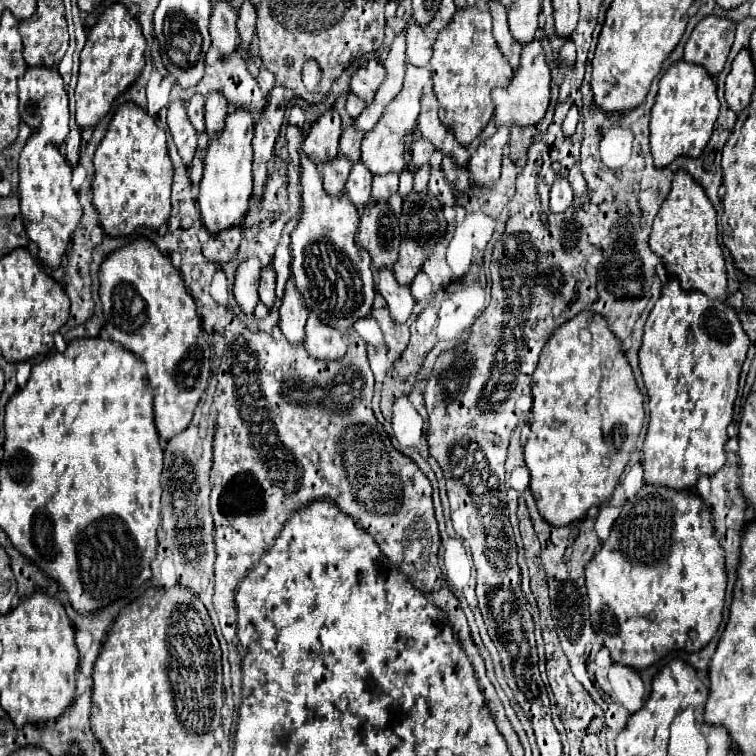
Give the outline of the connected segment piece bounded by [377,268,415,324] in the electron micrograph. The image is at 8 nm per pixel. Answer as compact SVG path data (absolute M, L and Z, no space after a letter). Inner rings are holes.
M381 268L379 270L377 292L385 298L389 310L391 310L391 318L397 324L403 324L411 316L411 310L415 306L415 298L411 296L409 286L403 286L395 280L391 268Z

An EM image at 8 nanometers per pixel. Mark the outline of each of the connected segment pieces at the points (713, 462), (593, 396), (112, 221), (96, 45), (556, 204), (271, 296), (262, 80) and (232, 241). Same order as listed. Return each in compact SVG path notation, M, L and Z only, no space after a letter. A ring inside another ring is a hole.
M671 278L661 298L653 306L639 350L639 368L649 394L649 426L643 442L645 484L659 484L671 490L695 488L701 476L713 476L725 464L727 426L733 420L733 402L739 390L739 374L749 348L749 338L733 308L723 300L709 298L701 292L685 292L679 282Z
M581 312L567 324L559 326L543 346L539 364L533 372L533 420L531 434L525 444L525 466L529 470L529 488L537 502L539 514L551 526L571 524L585 518L591 506L599 506L613 496L617 480L625 470L643 426L643 396L635 384L631 366L621 352L619 340L607 328L605 318ZM587 328L593 334L591 344L579 340L579 332Z
M131 102L119 106L95 152L93 164L93 204L99 214L99 224L107 236L119 238L129 236L139 226L159 230L167 224L171 214L173 164L167 150L165 130L159 130L157 120L143 108Z
M113 4L107 8L99 22L89 30L85 48L81 52L79 82L75 88L77 124L79 128L95 128L111 110L115 98L125 92L141 74L145 66L145 36L139 22L127 12L125 6Z
M555 178L551 186L551 212L565 212L573 202L573 190L567 178Z
M261 268L261 280L259 280L259 300L271 308L275 302L275 270L269 268Z
M259 66L259 74L257 74L257 82L259 82L259 86L261 86L263 94L265 94L265 96L269 96L271 88L275 86L275 78L273 78L273 74L271 74L271 72L267 70L267 68Z
M201 228L201 244L203 256L217 266L235 260L241 242L241 230L231 228L231 232L223 232L223 236L211 236L205 228Z

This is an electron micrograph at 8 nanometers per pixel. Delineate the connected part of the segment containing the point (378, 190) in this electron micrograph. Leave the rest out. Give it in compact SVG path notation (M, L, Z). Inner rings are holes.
M389 172L387 176L373 176L373 200L381 200L381 198L389 198L393 192L397 192L399 186L399 176L395 176L395 172Z

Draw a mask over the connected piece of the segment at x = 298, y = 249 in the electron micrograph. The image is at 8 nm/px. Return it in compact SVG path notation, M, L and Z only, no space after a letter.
M301 150L301 168L303 168L303 174L301 174L301 184L303 184L301 220L291 234L293 278L295 278L295 284L299 286L299 290L303 292L303 298L305 298L309 310L315 312L323 320L323 324L327 324L331 328L351 328L355 324L355 320L359 320L371 312L373 296L375 296L371 256L369 256L369 252L363 252L363 248L359 248L359 244L355 240L355 232L359 226L359 212L351 204L351 200L347 200L345 194L343 196L329 196L323 190L321 172L319 172L317 164L303 150Z

